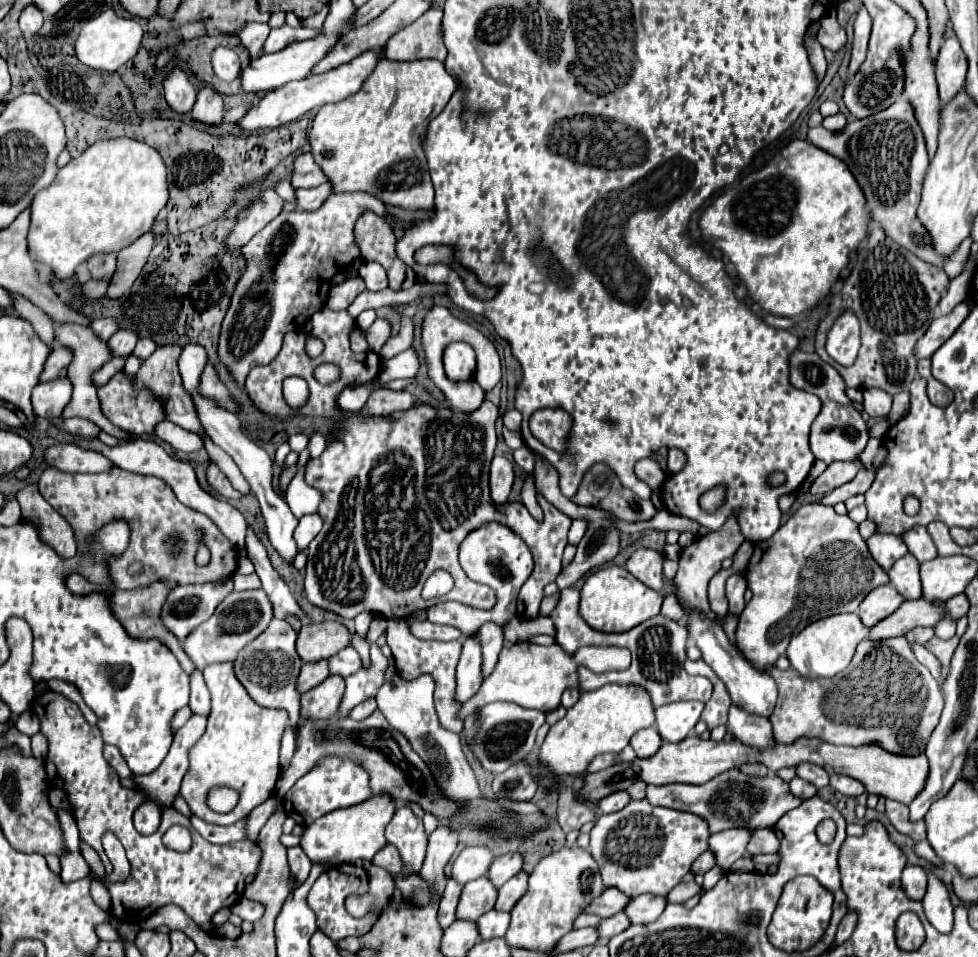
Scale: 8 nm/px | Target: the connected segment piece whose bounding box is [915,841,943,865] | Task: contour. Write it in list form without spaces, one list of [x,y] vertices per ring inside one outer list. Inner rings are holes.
[[[919,841],[917,845],[915,845],[915,853],[919,855],[919,857],[923,857],[925,861],[931,861],[931,863],[935,863],[935,865],[941,865],[943,861],[933,853],[933,849],[931,849],[931,845],[927,845],[927,841]]]

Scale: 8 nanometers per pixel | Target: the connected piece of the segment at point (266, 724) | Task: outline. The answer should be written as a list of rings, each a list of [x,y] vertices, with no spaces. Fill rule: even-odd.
[[[233,661],[211,663],[203,669],[203,675],[205,675],[207,689],[211,693],[211,713],[207,718],[207,727],[203,737],[199,737],[197,743],[189,751],[190,765],[186,777],[183,778],[183,798],[188,803],[192,813],[207,823],[231,825],[231,823],[247,817],[253,807],[257,807],[259,803],[263,803],[267,797],[273,795],[275,781],[279,777],[281,737],[285,733],[289,717],[287,717],[287,711],[283,711],[283,709],[265,709],[265,707],[257,705],[249,697],[245,687],[241,685],[241,681],[237,679],[235,669],[233,669]],[[213,787],[229,787],[229,789],[239,793],[239,803],[235,805],[233,811],[218,813],[207,806],[207,794]]]

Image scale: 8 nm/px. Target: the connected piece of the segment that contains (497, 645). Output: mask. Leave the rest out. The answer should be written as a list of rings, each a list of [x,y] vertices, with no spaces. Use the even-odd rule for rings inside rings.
[[[493,623],[481,625],[479,639],[483,645],[483,677],[489,677],[499,657],[499,651],[503,649],[503,627]]]

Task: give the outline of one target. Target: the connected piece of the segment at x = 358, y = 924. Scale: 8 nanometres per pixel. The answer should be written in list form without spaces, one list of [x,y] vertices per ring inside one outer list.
[[[359,865],[331,867],[331,871],[325,871],[315,881],[315,885],[311,887],[311,891],[307,895],[307,905],[317,915],[317,925],[329,939],[339,941],[339,939],[349,937],[349,935],[365,935],[373,927],[373,919],[355,919],[345,909],[345,899],[349,895],[363,895],[363,893],[367,893],[367,889],[369,889],[369,875]]]

